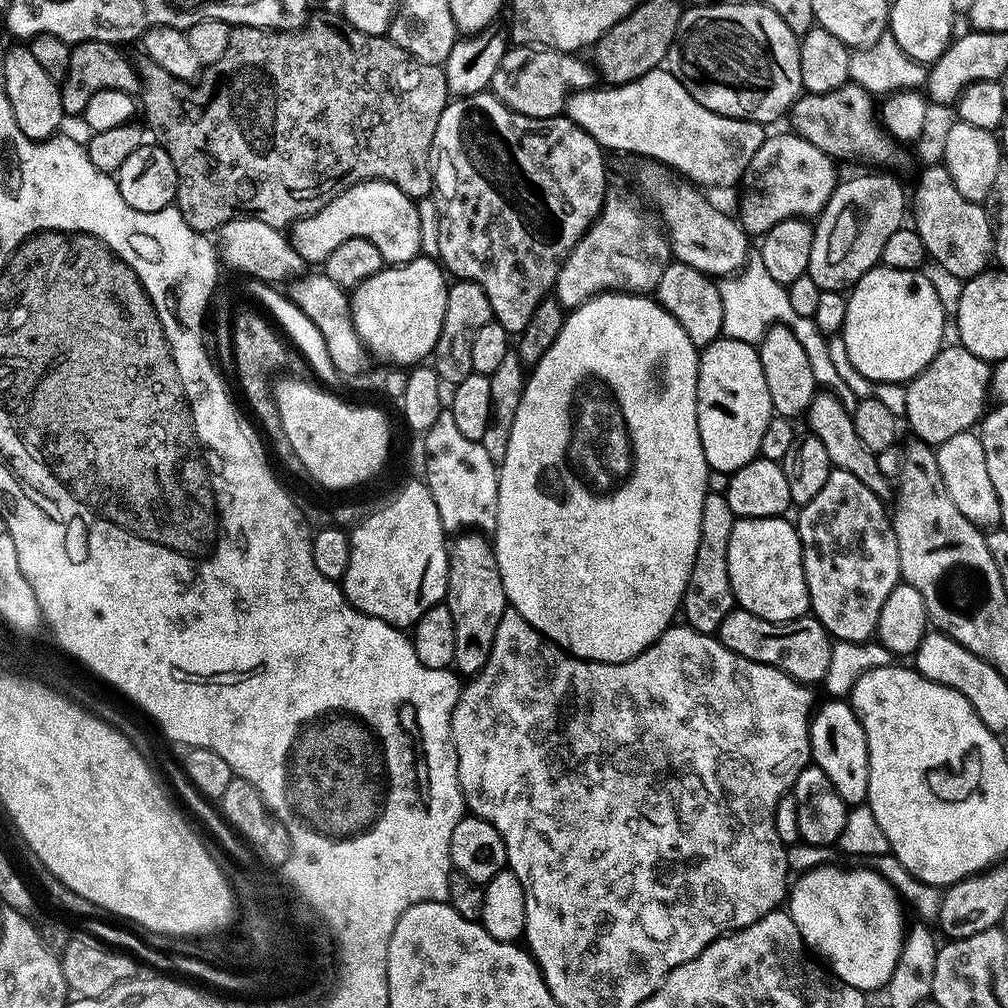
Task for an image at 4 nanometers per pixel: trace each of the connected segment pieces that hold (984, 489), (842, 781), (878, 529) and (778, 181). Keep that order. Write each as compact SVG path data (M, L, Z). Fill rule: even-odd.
M972 430L954 434L954 438L946 438L946 442L938 445L935 453L942 482L948 487L954 506L958 506L971 524L981 529L988 530L999 525L1000 507L994 494L994 482L990 482L990 474L986 474L986 454L982 450L979 435Z
M840 698L825 699L825 704L815 709L810 717L808 737L812 747L811 763L819 767L834 790L840 795L848 806L863 805L868 799L868 747L866 746L866 734L860 724L856 711L851 703Z
M833 468L826 478L826 486L810 498L799 509L800 517L795 517L796 533L800 539L800 553L804 563L804 577L808 587L808 607L811 615L826 629L833 641L863 644L876 635L878 614L882 602L890 596L896 584L901 583L898 548L892 533L889 513L885 501L870 490L863 482L858 482L854 474L841 468Z
M788 132L765 138L743 174L738 223L749 237L763 237L783 220L818 217L836 189L837 165L833 157L803 136Z

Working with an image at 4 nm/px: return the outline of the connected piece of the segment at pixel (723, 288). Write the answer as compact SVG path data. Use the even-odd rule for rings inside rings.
M758 250L749 253L749 259L742 271L731 277L723 277L718 283L719 297L722 300L722 334L729 340L746 341L751 344L759 343L764 332L775 324L785 324L806 350L807 357L811 360L811 368L814 370L815 380L819 387L828 388L845 408L852 411L856 408L857 396L855 396L838 376L834 362L829 355L828 341L825 333L817 326L813 317L802 316L795 313L794 306L790 303L787 287L779 284L768 274L762 262L762 256Z

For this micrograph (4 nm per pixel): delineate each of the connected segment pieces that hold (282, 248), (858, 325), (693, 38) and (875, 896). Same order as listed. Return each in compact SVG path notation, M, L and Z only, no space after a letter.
M242 216L239 220L226 222L219 230L220 256L228 268L241 272L244 278L279 282L305 275L304 259L291 246L289 237L279 228L272 228L266 222L253 220L251 216Z
M875 266L858 277L846 296L846 314L842 335L845 340L846 354L850 362L859 366L866 379L878 384L901 384L913 380L918 373L932 361L944 340L944 304L923 271L894 270Z
M763 2L756 4L708 4L705 8L692 8L683 13L680 17L680 25L676 28L676 36L672 40L672 45L668 47L667 67L676 77L688 87L688 93L695 98L706 110L714 110L723 116L738 118L739 120L754 120L757 122L769 122L776 120L780 115L785 115L786 109L795 104L802 95L800 87L800 46L798 43L797 33L786 26L783 18L774 10L770 10Z
M832 866L811 868L808 872L799 873L791 881L786 896L786 910L805 945L827 965L837 980L854 986L862 993L871 994L875 988L883 989L887 985L892 967L898 962L898 954L904 945L906 923L904 924L905 909L902 900L896 889L886 882L886 878L873 872L871 867L828 867Z

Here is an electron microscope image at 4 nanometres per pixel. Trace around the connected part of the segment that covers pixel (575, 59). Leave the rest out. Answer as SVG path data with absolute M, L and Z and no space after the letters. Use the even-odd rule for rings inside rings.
M509 47L508 52L502 54L502 62L498 62L494 70L490 91L512 112L550 120L564 112L564 104L571 93L593 87L593 69L587 63L584 65L580 58L571 52L556 52L552 48Z

